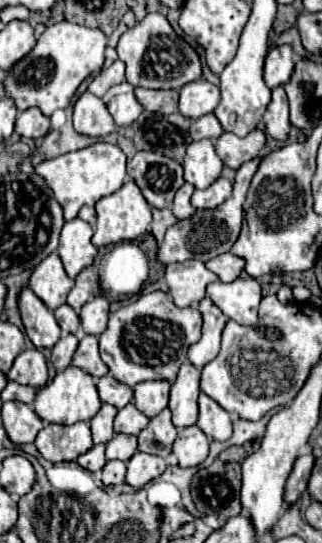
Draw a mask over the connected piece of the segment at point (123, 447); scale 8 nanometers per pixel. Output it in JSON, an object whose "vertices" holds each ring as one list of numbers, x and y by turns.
{"vertices":[[115,434,113,440,107,442,107,460,127,462,137,452,137,438,129,434]]}

